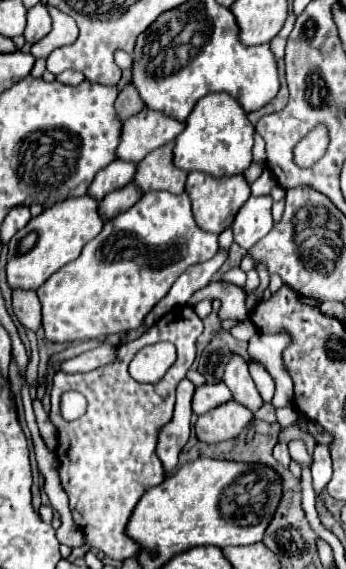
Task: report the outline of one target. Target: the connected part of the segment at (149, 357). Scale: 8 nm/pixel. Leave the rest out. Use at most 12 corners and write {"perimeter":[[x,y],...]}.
{"perimeter":[[170,342],[142,348],[130,362],[138,382],[156,382],[176,360]]}

